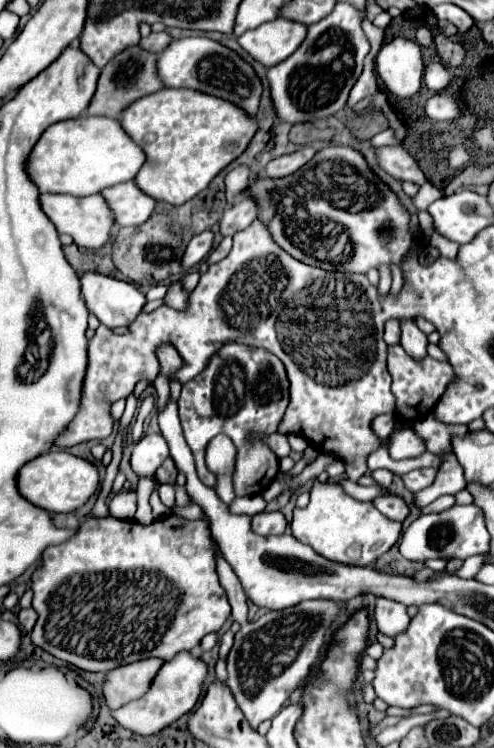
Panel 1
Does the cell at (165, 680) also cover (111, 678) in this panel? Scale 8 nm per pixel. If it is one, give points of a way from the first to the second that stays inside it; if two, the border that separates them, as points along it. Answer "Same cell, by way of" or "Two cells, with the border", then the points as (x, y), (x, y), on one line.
Two cells, with the border (112, 711), (118, 710), (125, 704), (144, 696), (147, 690), (149, 690), (151, 682), (163, 667), (164, 662)

